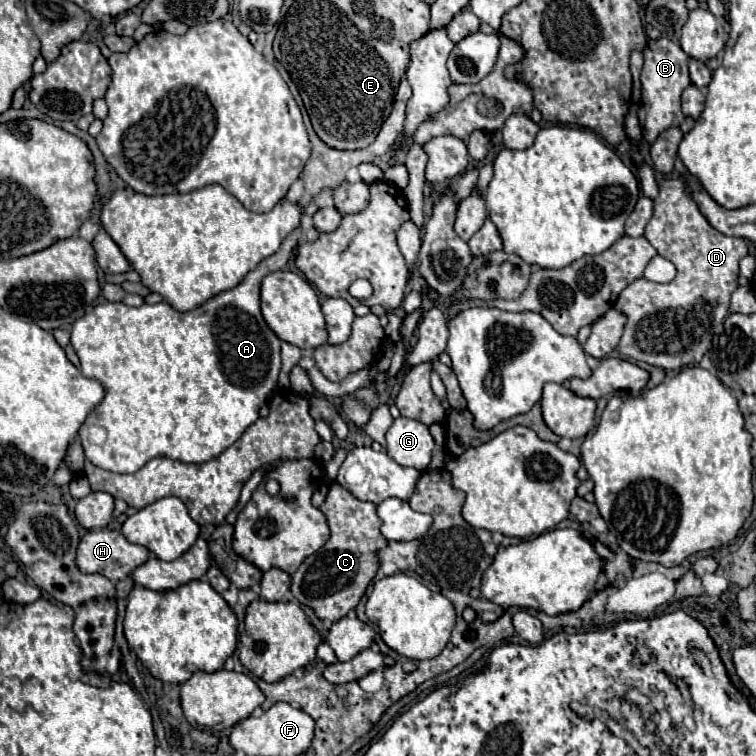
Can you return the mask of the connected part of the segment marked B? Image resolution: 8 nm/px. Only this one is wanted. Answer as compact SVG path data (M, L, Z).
M666 37L648 41L648 45L644 49L642 105L638 111L638 119L640 119L642 133L650 145L656 141L656 137L662 131L666 131L670 127L680 127L684 121L684 113L680 109L680 95L690 85L688 61L690 61L690 57L682 51L682 47Z

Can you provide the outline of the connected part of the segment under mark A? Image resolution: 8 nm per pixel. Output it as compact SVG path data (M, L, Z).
M296 229L292 233L292 237L288 237L288 241L284 241L284 245L280 247L280 251L276 255L264 259L254 271L250 271L246 275L246 279L238 287L208 299L204 305L200 305L200 307L196 307L192 311L180 313L180 311L172 309L166 301L156 303L156 305L144 303L140 307L130 307L130 305L124 305L124 303L102 303L102 305L96 305L92 313L86 313L84 317L80 317L74 323L70 343L72 343L74 351L76 351L76 355L80 357L80 363L82 363L80 371L82 371L84 377L100 381L104 385L104 389L106 389L106 397L92 409L92 413L88 415L86 423L80 429L80 439L82 445L84 445L84 453L86 453L86 459L90 463L94 463L96 467L102 467L106 471L112 471L112 473L136 473L140 467L144 467L154 457L170 457L170 459L178 459L178 461L184 461L184 463L206 463L206 461L218 457L224 449L228 449L258 419L260 407L276 391L278 373L280 373L280 339L270 331L270 327L262 319L262 313L260 313L260 283L262 283L264 275L268 275L272 271L278 271L280 267L286 265L288 255L294 249L298 237L300 237L300 229Z

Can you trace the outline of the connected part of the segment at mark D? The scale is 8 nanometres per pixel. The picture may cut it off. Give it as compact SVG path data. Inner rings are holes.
M682 179L660 181L654 215L644 237L674 263L678 275L664 285L642 277L618 295L614 309L626 315L618 351L630 359L678 371L684 365L700 363L712 343L712 327L730 315L730 295L738 289L738 261L748 255L748 247L742 237L728 237L708 223Z

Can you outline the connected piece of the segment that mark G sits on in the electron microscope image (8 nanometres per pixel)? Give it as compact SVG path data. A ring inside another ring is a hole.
M398 417L386 433L386 453L404 467L426 471L436 443L426 425Z

